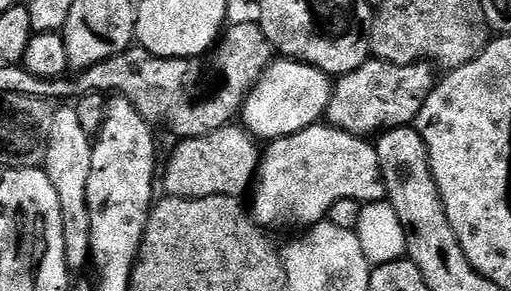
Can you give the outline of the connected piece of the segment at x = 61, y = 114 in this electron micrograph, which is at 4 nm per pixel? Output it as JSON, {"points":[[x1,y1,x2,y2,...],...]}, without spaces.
{"points":[[60,106,52,113,50,142,42,168,58,194,58,206,62,206,62,238,66,250,66,266,76,274,90,264,90,206,86,206,86,182,90,179,90,158,93,141,78,123,75,107]]}

